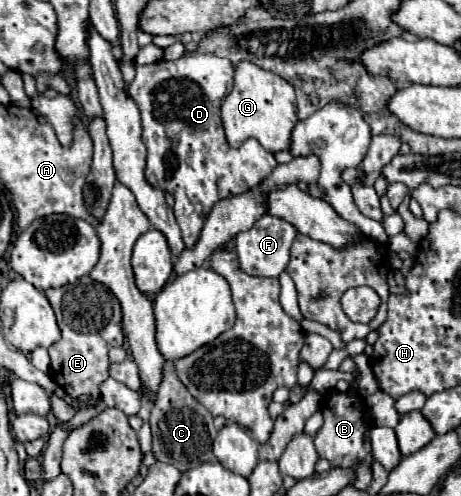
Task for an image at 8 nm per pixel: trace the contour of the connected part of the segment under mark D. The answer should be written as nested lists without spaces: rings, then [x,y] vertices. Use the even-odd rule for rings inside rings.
[[[184,56],[172,62],[154,62],[136,68],[136,78],[130,84],[128,94],[136,100],[140,114],[142,114],[142,128],[144,128],[144,144],[148,150],[146,156],[146,176],[148,182],[164,192],[170,192],[176,200],[174,214],[182,228],[182,238],[188,248],[194,248],[198,238],[198,228],[206,218],[208,212],[216,202],[244,194],[244,190],[256,188],[264,182],[272,170],[276,168],[274,154],[266,152],[258,142],[248,140],[240,148],[230,148],[224,136],[224,126],[220,118],[220,104],[228,94],[228,86],[234,84],[234,68],[226,58],[218,56]]]

